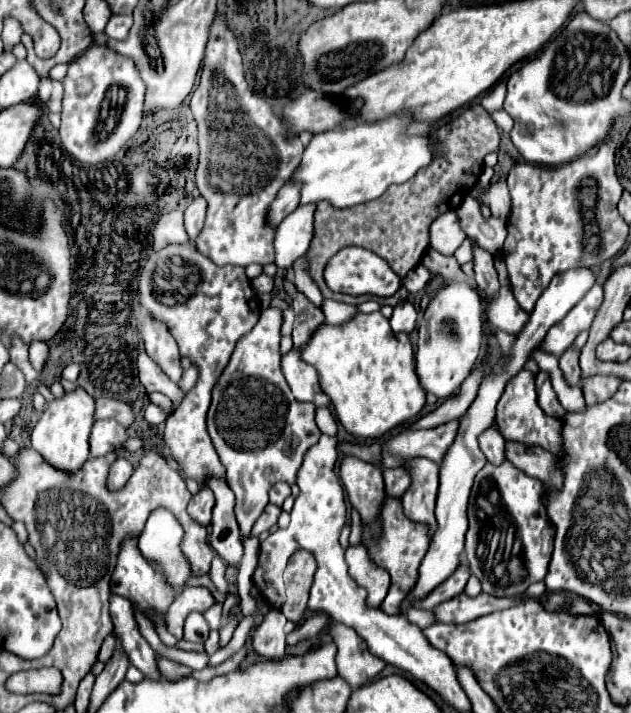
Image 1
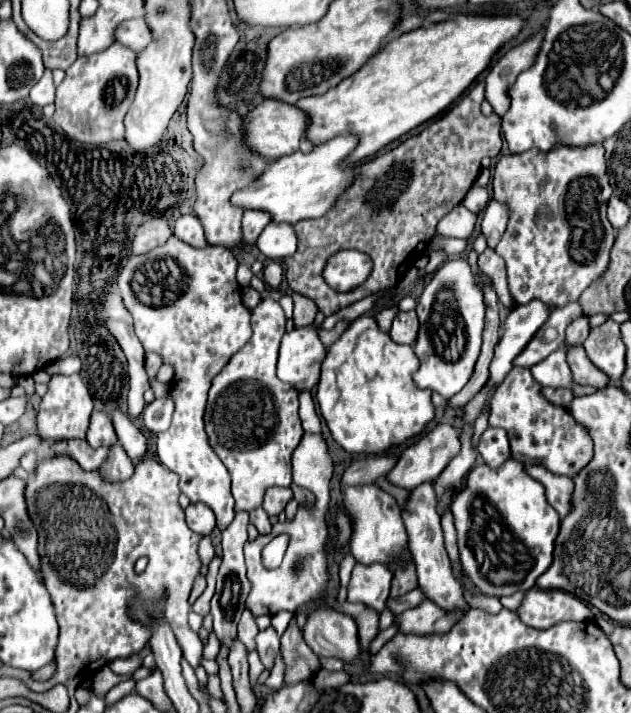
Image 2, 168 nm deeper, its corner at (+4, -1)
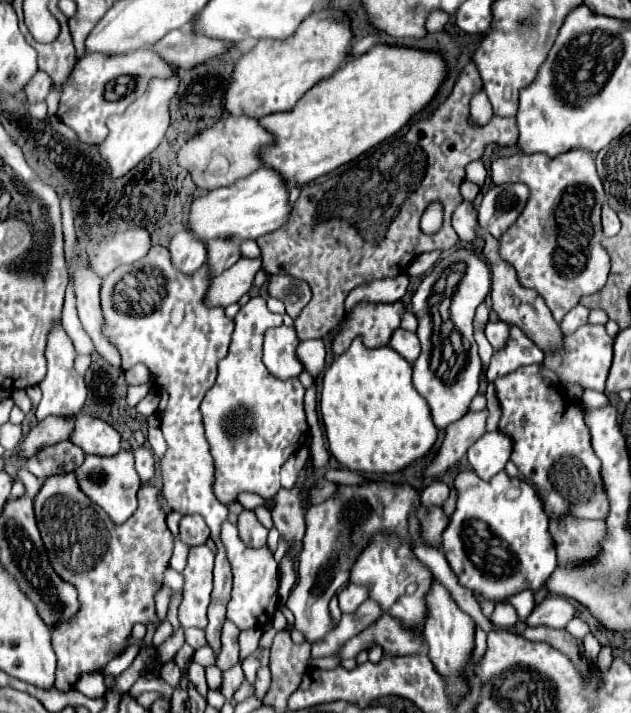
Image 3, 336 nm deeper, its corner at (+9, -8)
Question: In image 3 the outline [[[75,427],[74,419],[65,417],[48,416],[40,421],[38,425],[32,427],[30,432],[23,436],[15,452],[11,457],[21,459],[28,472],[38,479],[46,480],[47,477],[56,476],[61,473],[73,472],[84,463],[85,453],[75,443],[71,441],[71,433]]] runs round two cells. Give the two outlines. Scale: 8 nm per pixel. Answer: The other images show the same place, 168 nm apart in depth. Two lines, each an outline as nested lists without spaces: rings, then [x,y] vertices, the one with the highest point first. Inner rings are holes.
[[[48,416],[40,421],[38,425],[32,427],[26,436],[23,436],[18,448],[11,454],[11,457],[21,459],[20,463],[24,464],[29,457],[32,457],[41,449],[71,438],[74,427],[74,419]]]
[[[68,438],[56,445],[41,449],[29,457],[23,465],[28,468],[28,472],[33,473],[33,476],[46,480],[47,477],[73,472],[81,467],[84,459],[84,451]]]

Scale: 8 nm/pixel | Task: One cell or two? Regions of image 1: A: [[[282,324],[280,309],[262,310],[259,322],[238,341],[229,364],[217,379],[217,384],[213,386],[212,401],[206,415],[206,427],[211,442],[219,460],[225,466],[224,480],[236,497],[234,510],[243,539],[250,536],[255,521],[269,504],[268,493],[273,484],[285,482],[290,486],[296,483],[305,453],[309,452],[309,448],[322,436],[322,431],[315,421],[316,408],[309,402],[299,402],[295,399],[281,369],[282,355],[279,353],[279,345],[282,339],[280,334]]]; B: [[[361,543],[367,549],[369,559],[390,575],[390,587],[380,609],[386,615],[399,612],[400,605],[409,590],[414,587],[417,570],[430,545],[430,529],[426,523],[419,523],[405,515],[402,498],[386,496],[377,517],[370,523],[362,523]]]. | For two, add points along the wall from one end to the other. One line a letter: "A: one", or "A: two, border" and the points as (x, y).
A: one
B: one

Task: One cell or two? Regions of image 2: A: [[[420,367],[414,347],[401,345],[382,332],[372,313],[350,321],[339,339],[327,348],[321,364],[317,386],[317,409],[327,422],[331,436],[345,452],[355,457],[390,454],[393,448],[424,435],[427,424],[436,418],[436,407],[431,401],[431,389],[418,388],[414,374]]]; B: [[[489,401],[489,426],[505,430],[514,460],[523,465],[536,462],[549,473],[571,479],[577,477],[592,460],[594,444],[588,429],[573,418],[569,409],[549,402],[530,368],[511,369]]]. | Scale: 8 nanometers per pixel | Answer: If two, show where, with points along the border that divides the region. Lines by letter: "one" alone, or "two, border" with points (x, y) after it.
A: one
B: one

